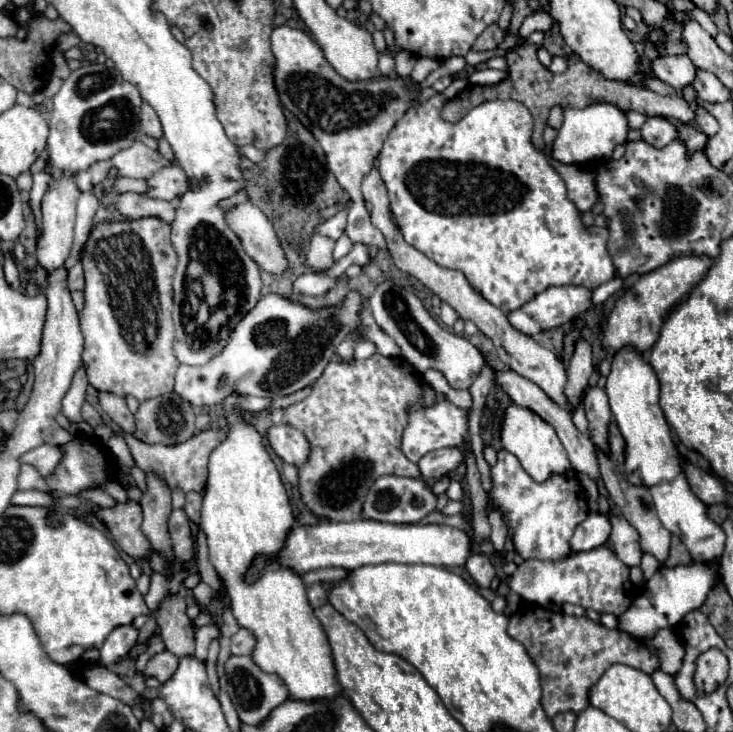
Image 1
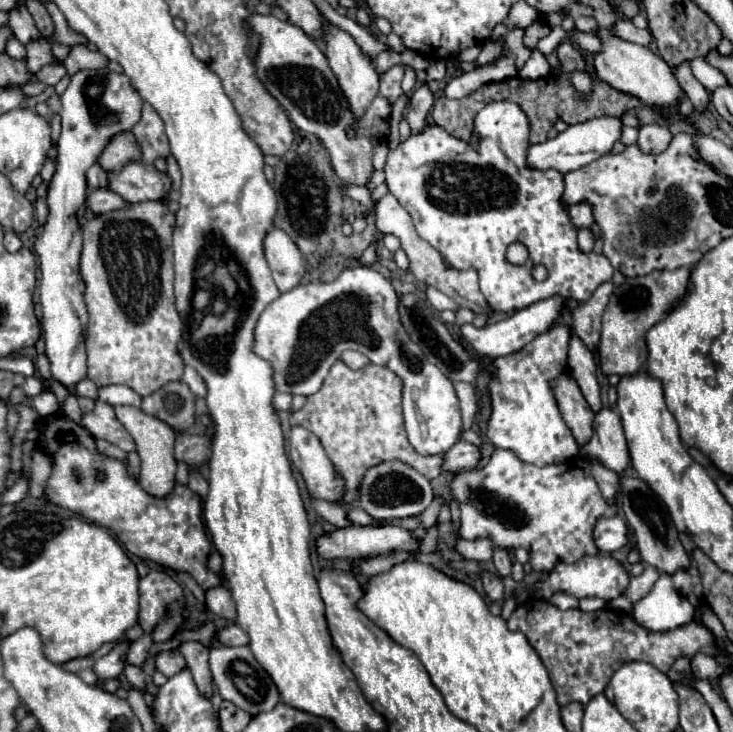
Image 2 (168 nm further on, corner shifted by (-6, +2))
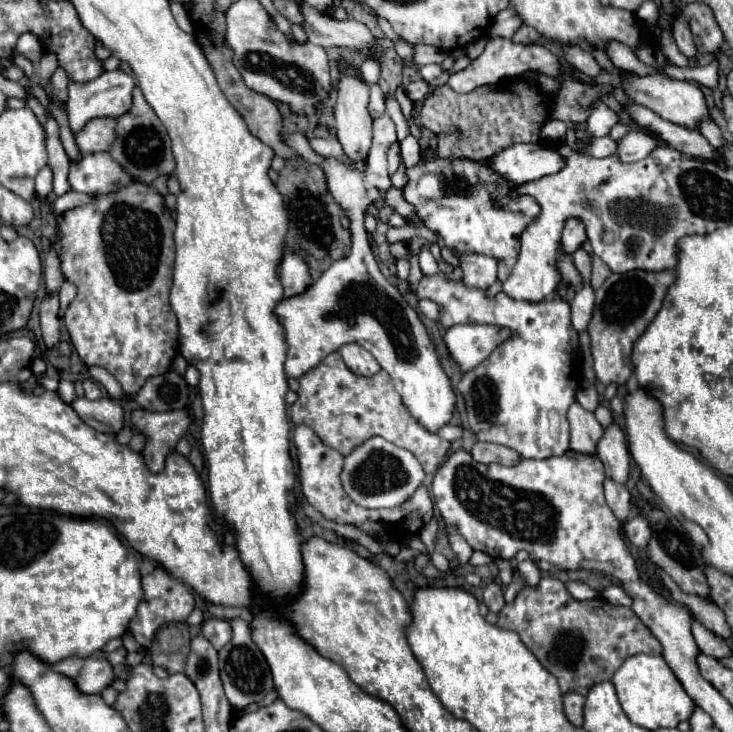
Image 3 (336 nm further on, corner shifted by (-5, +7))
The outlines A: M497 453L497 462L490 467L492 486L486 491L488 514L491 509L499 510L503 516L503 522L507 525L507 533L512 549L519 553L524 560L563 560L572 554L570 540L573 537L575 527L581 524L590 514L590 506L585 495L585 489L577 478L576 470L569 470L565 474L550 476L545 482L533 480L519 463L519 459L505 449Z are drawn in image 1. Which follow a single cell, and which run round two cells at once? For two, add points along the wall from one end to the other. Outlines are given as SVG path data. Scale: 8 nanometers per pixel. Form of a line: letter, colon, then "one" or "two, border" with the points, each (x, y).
A: one

